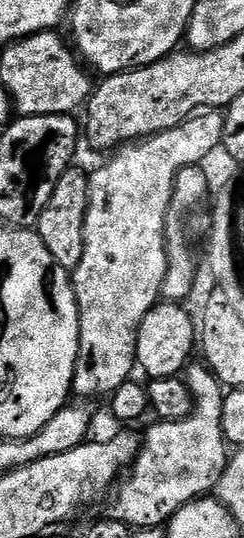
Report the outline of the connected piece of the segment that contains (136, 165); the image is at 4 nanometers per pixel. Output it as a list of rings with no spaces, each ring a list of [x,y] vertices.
[[[201,111],[191,117],[188,117],[178,127],[170,127],[166,131],[156,133],[153,137],[143,138],[135,144],[129,143],[121,145],[119,149],[111,154],[112,157],[108,161],[105,169],[100,169],[95,174],[89,176],[90,183],[90,199],[86,207],[86,227],[84,228],[84,250],[82,251],[82,263],[78,263],[78,267],[71,270],[72,290],[76,293],[76,302],[78,303],[78,311],[80,312],[80,346],[78,347],[78,363],[76,364],[76,374],[72,380],[72,393],[80,397],[104,397],[107,398],[118,387],[122,387],[122,383],[126,383],[133,376],[132,369],[137,368],[136,364],[136,332],[142,323],[142,319],[146,319],[146,315],[161,300],[160,288],[166,279],[166,267],[168,266],[168,252],[166,251],[166,239],[164,232],[166,231],[166,219],[168,218],[168,208],[172,202],[172,192],[176,186],[176,177],[182,172],[185,165],[200,165],[211,155],[215,149],[221,148],[224,139],[224,114],[220,111]]]

